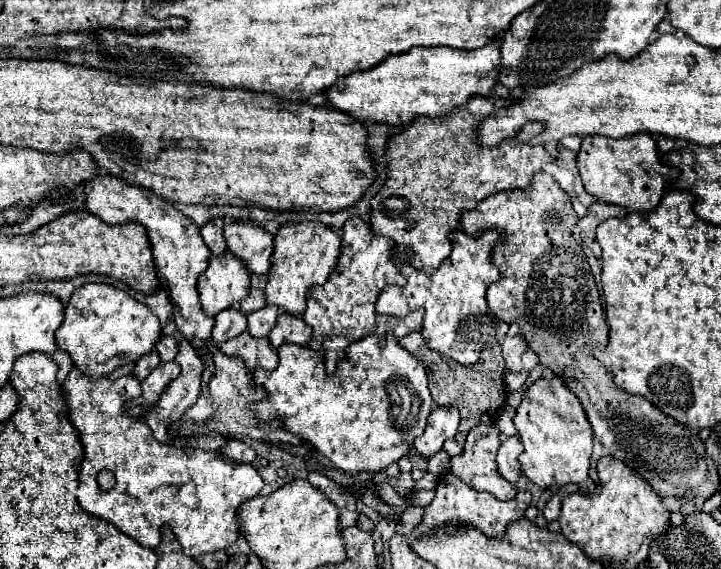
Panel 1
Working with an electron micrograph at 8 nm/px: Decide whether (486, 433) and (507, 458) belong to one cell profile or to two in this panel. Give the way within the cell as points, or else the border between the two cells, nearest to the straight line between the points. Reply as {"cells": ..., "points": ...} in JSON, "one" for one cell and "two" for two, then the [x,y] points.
{"cells":"two","points":[[504,438],[496,457],[497,470],[499,471],[499,474],[501,474],[501,476],[505,478],[505,480],[508,480],[512,485],[515,485]]}

